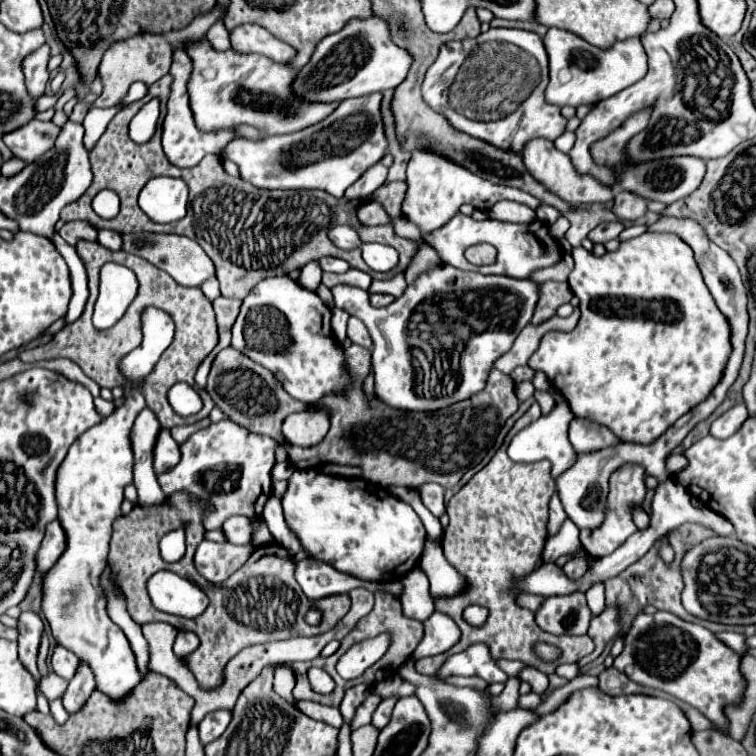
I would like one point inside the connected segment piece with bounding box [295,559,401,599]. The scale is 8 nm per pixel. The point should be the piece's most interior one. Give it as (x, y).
(317, 579)

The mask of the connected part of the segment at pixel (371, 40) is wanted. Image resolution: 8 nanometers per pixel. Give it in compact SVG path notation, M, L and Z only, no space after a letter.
M367 17L365 21L349 21L339 33L327 35L315 49L311 61L299 71L293 91L307 101L341 101L363 97L375 91L395 89L405 81L411 65L407 49L393 45L389 21L385 17Z

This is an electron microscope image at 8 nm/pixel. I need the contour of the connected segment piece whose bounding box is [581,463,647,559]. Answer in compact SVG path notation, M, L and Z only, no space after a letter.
M625 463L611 473L609 487L611 487L611 493L609 493L609 509L605 513L605 523L599 529L593 529L593 531L587 531L587 529L581 531L581 543L583 543L585 551L595 559L613 553L617 547L621 547L627 541L629 535L633 535L637 531L637 527L635 527L635 523L629 515L629 505L641 503L645 493L647 493L647 489L645 489L645 469L641 465L635 465L635 463Z

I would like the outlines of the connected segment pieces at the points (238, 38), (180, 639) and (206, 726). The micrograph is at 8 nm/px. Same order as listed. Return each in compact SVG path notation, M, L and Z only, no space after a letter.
M249 23L231 31L231 47L237 53L259 53L277 63L289 63L293 59L293 53L297 53L291 45L277 41L277 37L267 33L267 29L261 25Z
M179 631L177 639L175 639L175 647L173 651L179 657L185 657L185 653L193 653L193 649L197 649L199 645L199 637L195 633L187 633L187 631Z
M213 711L213 713L205 715L205 719L199 723L201 743L207 745L207 743L215 741L217 737L221 737L221 733L227 729L229 721L231 721L231 715L227 711Z

